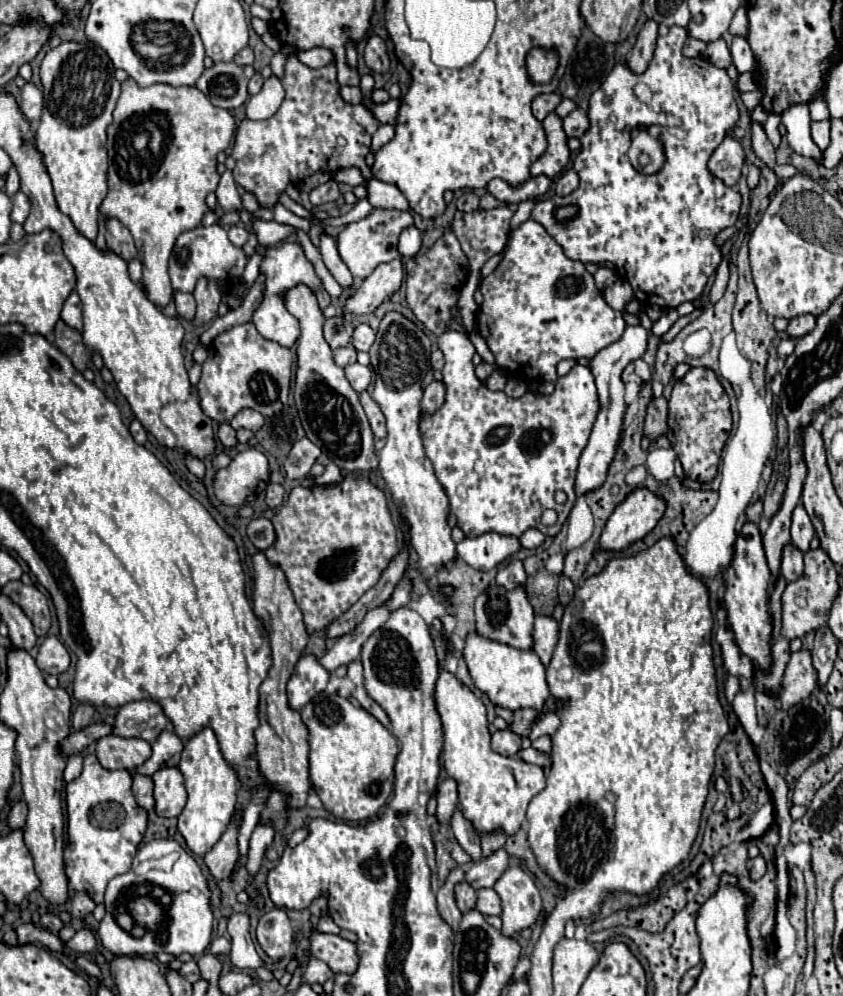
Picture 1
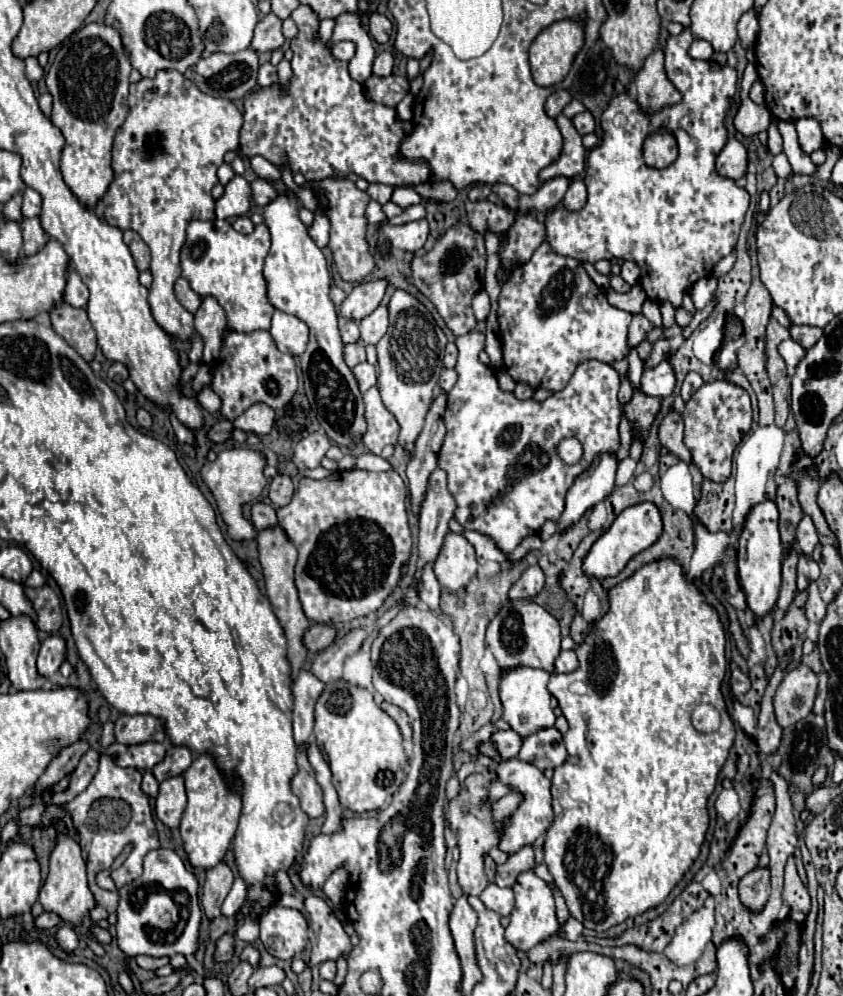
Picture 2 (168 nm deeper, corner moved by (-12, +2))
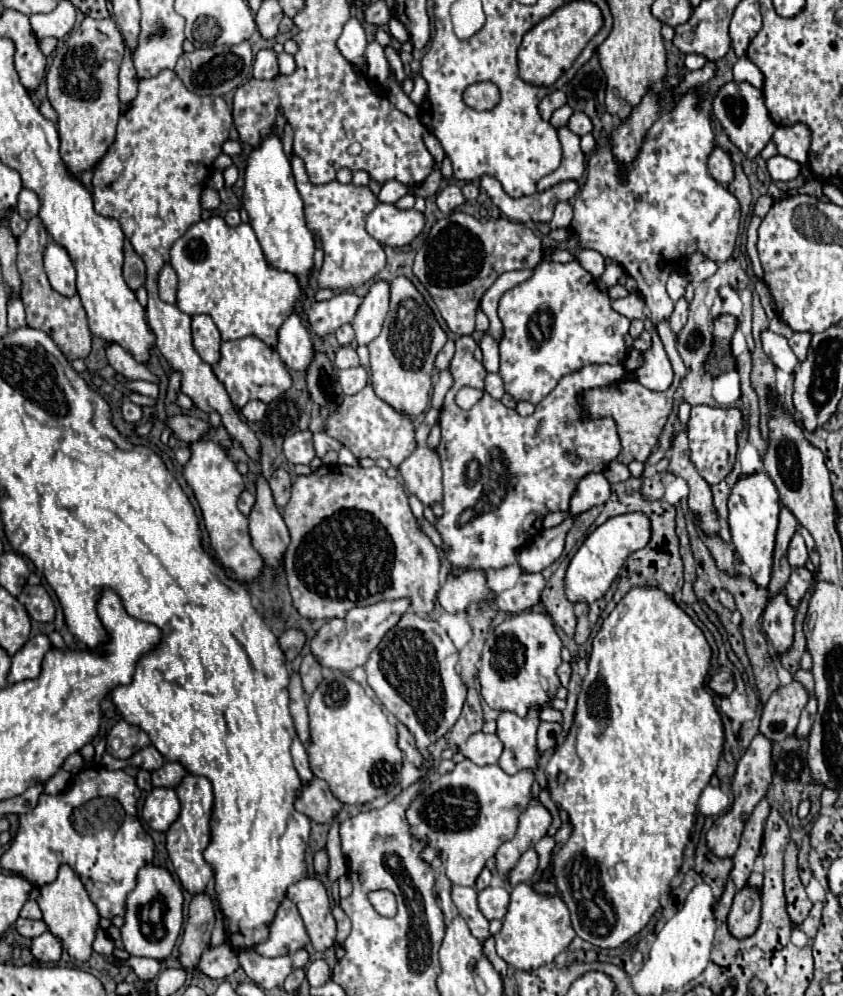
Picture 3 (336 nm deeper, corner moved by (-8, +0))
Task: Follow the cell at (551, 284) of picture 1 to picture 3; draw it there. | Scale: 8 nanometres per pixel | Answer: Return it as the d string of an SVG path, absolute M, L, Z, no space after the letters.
M540 261L528 281L502 295L498 315L504 323L498 375L504 381L506 393L510 393L516 401L530 401L532 405L536 405L558 385L564 375L580 371L586 365L622 363L628 353L624 335L628 333L630 321L610 307L610 297L596 287L594 277L578 261L570 261L564 265L554 261Z

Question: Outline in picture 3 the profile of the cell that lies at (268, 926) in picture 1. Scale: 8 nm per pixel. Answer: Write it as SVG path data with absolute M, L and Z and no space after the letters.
M286 897L280 903L280 909L270 927L270 939L254 947L262 957L278 957L278 955L294 955L298 949L306 947L310 941L304 921L296 909L296 905Z

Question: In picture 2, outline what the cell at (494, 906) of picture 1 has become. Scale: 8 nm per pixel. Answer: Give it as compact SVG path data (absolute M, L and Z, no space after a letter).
M490 883L484 889L484 893L480 895L480 899L488 909L492 909L492 911L496 911L500 915L510 915L512 909L514 909L514 893L512 893L512 889L502 889L496 883Z

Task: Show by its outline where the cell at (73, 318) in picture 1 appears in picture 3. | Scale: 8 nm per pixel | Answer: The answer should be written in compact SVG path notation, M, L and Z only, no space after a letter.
M48 241L44 249L44 269L48 275L50 285L70 297L76 293L76 271L72 265L72 259L68 257L66 249L54 241Z

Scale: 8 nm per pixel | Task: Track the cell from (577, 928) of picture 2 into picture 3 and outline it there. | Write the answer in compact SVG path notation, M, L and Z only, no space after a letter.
M520 883L510 891L510 907L496 939L496 953L514 969L534 971L552 963L576 937L570 925L570 913L560 897L544 897L534 893L532 883Z

